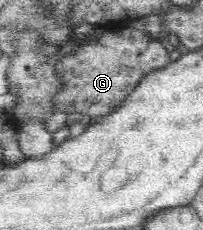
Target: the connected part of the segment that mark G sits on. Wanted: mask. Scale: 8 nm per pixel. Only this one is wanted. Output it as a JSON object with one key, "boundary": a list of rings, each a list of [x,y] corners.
{"boundary":[[[124,28],[119,32],[104,32],[103,34],[98,34],[97,38],[92,39],[91,37],[86,37],[86,41],[82,42],[75,50],[70,54],[61,57],[61,61],[56,63],[58,78],[63,81],[63,89],[59,92],[59,99],[56,101],[56,108],[60,108],[61,111],[68,113],[76,113],[76,111],[82,111],[82,113],[88,113],[92,117],[100,117],[110,114],[114,109],[116,109],[124,100],[128,99],[128,95],[134,91],[138,86],[141,79],[148,75],[151,71],[166,67],[170,63],[170,56],[168,51],[164,48],[162,41],[159,39],[153,39],[147,31],[137,31],[136,29]]]}

